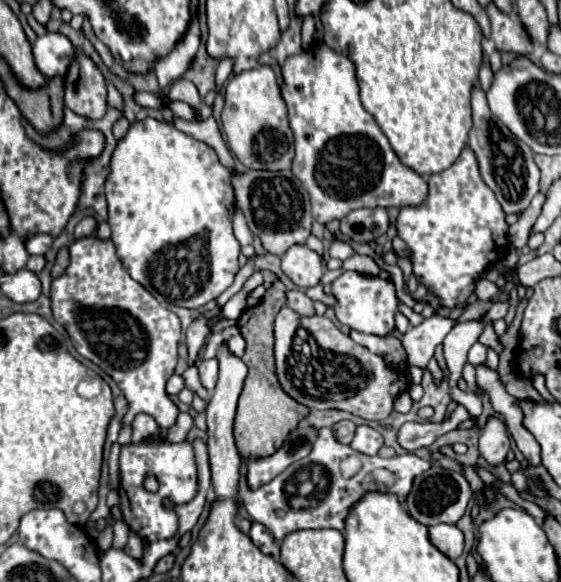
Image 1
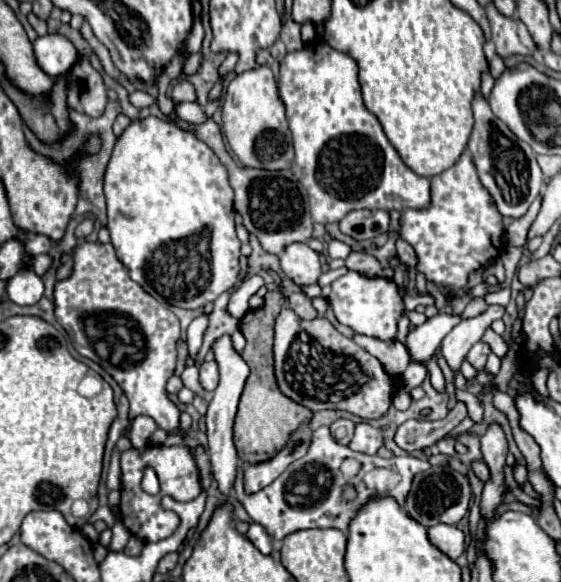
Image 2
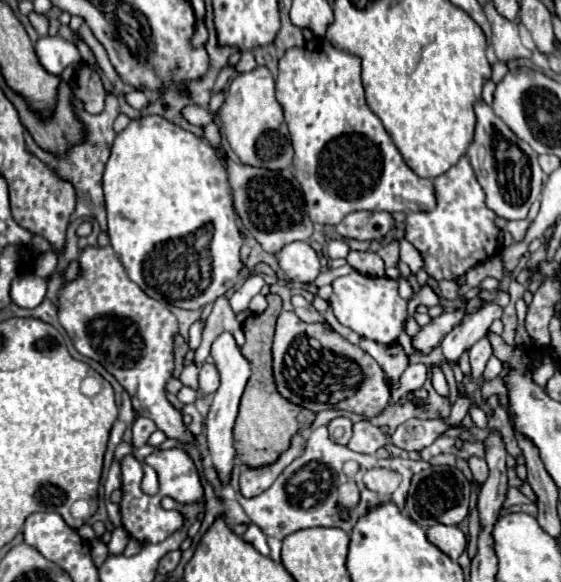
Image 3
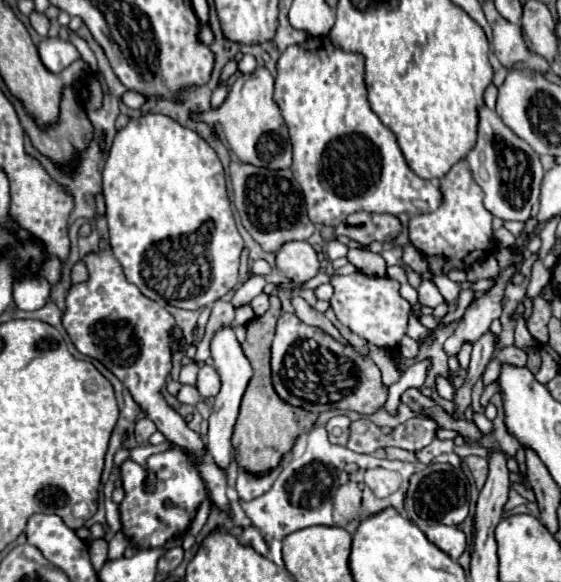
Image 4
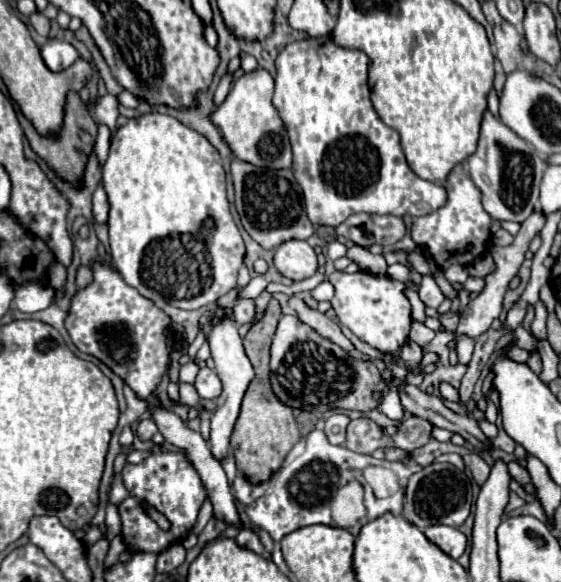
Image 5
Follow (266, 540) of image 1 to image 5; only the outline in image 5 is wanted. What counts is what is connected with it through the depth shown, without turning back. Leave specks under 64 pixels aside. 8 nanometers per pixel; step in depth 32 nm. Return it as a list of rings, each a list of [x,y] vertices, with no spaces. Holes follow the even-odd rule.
[[[240,530],[240,534],[236,536],[236,542],[240,548],[246,548],[246,550],[252,550],[256,554],[264,554],[264,548],[256,536],[254,530]]]

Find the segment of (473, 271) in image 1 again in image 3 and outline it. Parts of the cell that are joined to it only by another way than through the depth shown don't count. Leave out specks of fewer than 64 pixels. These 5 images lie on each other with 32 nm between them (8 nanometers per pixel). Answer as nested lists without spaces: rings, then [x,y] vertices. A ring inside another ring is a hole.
[[[462,156],[458,164],[454,164],[448,172],[444,172],[442,176],[438,176],[434,180],[436,186],[436,194],[438,194],[438,206],[432,212],[410,212],[406,216],[406,240],[410,244],[414,244],[414,248],[422,254],[424,260],[424,270],[434,278],[454,278],[458,276],[458,284],[464,284],[464,274],[478,262],[494,256],[500,252],[500,242],[496,240],[498,228],[494,226],[494,218],[496,214],[492,210],[486,208],[484,204],[484,190],[480,188],[480,184],[476,182],[476,176],[472,172],[472,166],[468,162],[468,156]]]

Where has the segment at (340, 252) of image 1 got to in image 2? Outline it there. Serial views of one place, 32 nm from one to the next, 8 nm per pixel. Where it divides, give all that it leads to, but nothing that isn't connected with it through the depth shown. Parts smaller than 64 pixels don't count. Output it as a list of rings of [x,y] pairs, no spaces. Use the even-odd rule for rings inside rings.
[[[330,240],[330,244],[328,244],[330,258],[346,258],[350,252],[352,252],[350,246],[344,244],[344,242],[340,242],[340,240]]]

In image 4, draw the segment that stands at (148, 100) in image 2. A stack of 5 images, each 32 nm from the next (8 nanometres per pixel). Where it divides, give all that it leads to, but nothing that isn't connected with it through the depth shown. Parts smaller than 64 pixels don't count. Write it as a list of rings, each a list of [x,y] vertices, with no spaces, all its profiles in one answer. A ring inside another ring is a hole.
[[[124,92],[120,96],[120,100],[128,106],[128,108],[140,108],[144,104],[144,96],[142,94],[136,94],[136,92]]]

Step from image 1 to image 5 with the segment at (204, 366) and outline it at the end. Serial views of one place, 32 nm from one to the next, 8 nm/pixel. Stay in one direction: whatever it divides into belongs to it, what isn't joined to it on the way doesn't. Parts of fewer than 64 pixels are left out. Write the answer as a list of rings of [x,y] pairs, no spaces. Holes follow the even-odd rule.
[[[200,368],[194,386],[196,386],[198,396],[200,396],[202,400],[216,400],[216,396],[220,396],[222,382],[220,382],[220,378],[216,376],[214,370],[210,370],[210,368]]]

